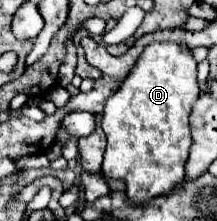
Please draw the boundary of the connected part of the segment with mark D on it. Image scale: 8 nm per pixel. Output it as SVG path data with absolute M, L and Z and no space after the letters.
M150 43L136 67L120 85L120 91L108 99L102 117L102 129L108 137L102 173L106 179L118 179L126 183L126 199L130 203L148 203L158 195L170 195L184 179L184 163L188 159L190 137L190 113L198 99L196 61L184 43Z

